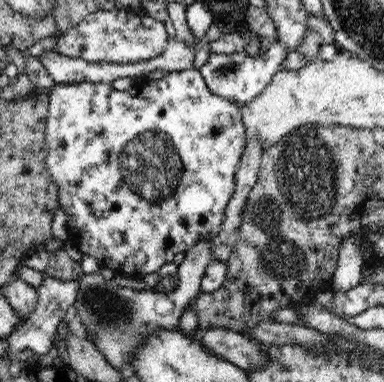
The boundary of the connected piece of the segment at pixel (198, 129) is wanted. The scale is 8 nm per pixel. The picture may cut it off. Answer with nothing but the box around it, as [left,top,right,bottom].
[44,70,246,277]

